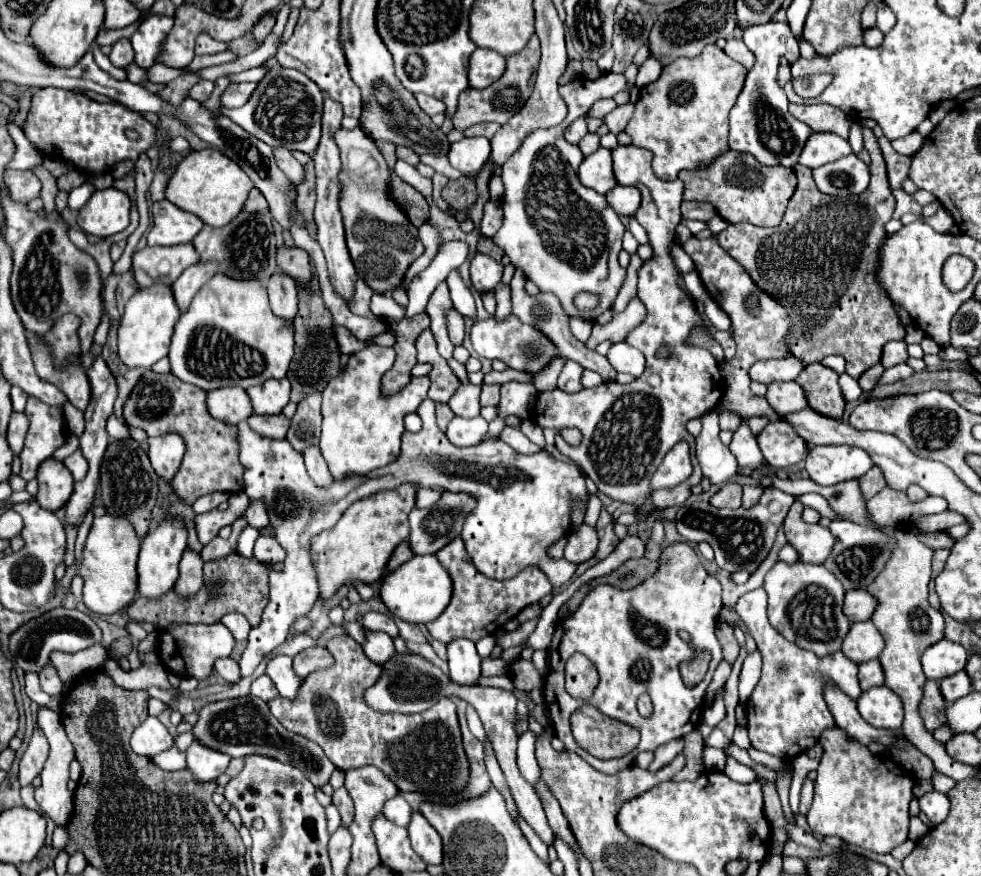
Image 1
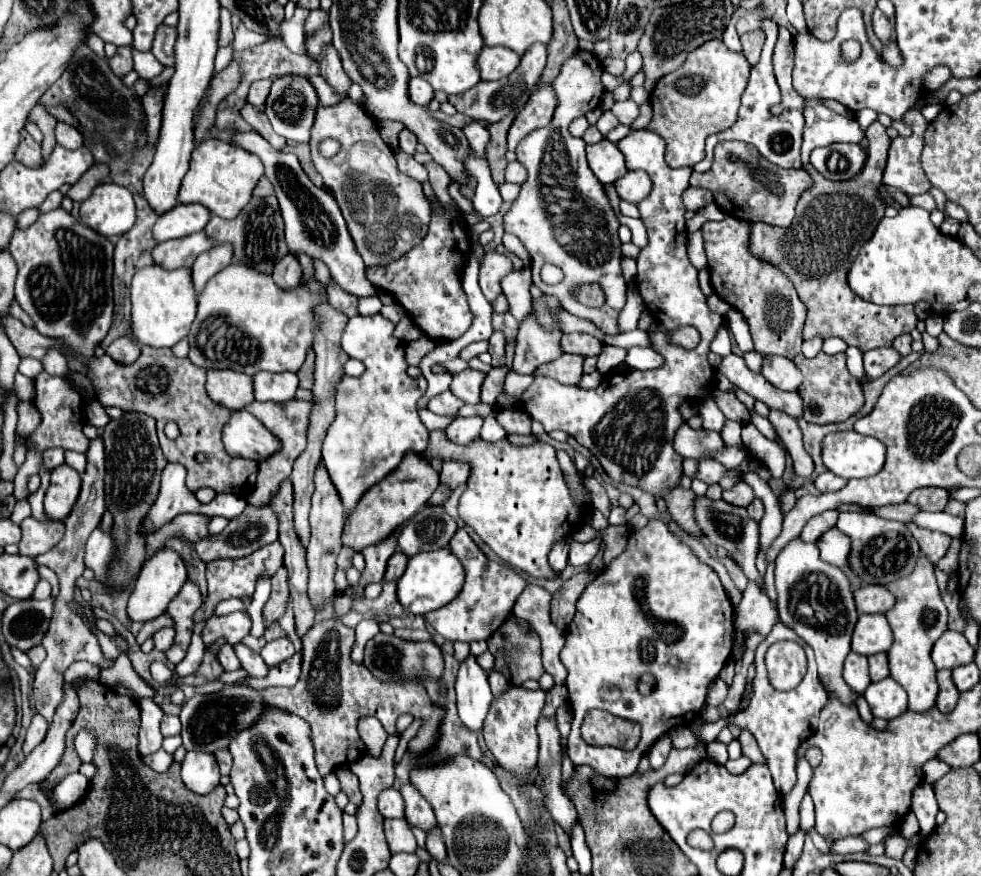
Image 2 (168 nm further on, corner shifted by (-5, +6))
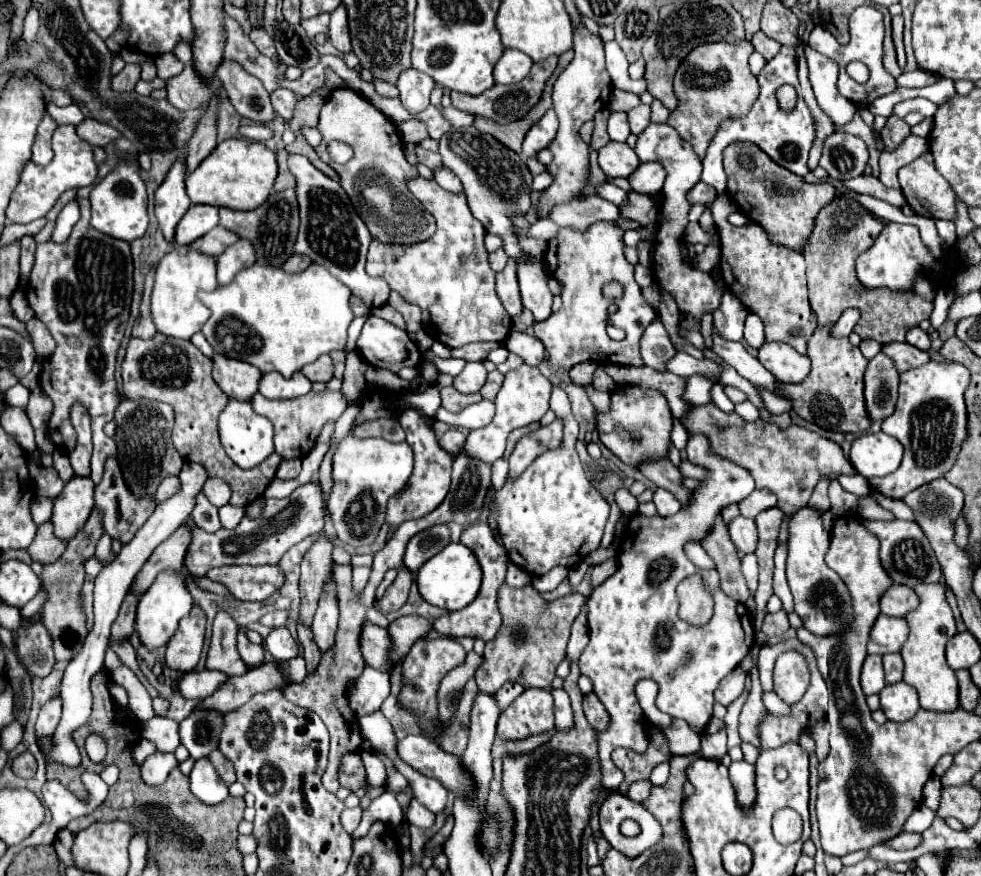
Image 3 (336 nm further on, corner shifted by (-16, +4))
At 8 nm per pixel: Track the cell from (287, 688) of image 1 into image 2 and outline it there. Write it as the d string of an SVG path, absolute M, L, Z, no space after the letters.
M287 637L275 639L261 649L261 657L269 667L281 665L281 661L287 661L289 657L293 657L293 653L295 653L295 647Z

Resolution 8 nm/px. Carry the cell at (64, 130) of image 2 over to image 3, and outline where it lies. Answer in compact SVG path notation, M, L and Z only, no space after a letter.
M86 119L84 123L78 125L78 135L88 141L90 145L110 145L114 143L116 139L120 139L120 131L116 131L114 127L108 127L106 123L100 123L100 121L94 121L94 119Z

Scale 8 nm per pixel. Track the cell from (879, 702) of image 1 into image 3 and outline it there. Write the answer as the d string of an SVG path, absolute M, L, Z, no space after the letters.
M900 681L894 685L886 685L880 691L880 707L890 721L904 723L916 715L920 709L918 693L912 685Z

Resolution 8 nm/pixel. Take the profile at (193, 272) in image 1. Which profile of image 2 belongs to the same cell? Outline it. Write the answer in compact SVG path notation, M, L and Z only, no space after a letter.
M215 245L213 249L201 253L197 257L197 261L191 267L191 281L195 287L195 293L201 293L205 283L219 273L221 269L225 269L233 259L233 247L231 245Z

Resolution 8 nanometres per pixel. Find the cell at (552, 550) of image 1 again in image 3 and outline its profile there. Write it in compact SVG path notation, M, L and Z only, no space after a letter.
M554 567L554 571L548 571L546 573L546 581L534 581L534 589L538 589L540 593L544 591L552 591L556 589L564 579L568 577L568 571L564 567Z

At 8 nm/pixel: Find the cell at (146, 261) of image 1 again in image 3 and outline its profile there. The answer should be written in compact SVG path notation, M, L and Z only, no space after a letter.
M214 227L212 231L208 231L208 235L196 239L190 247L192 249L198 249L198 251L204 251L208 255L220 255L222 251L226 251L226 247L230 247L232 243L236 243L240 237L224 227Z

